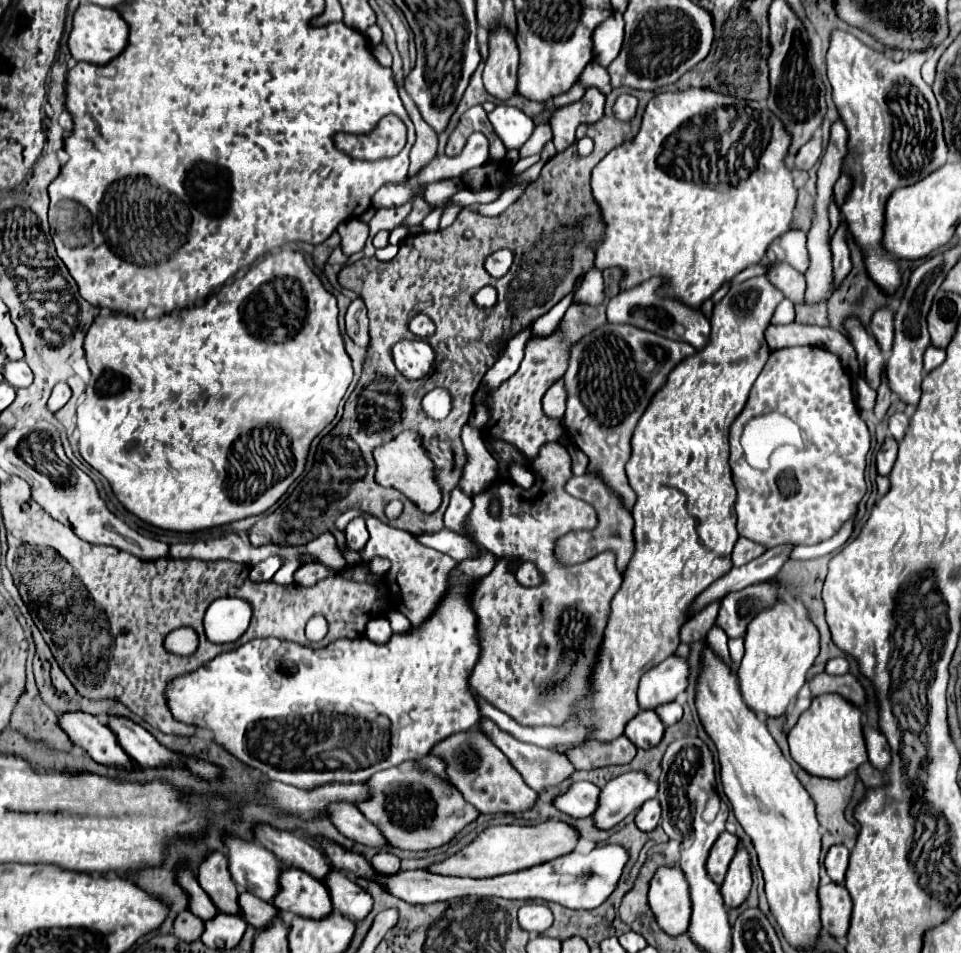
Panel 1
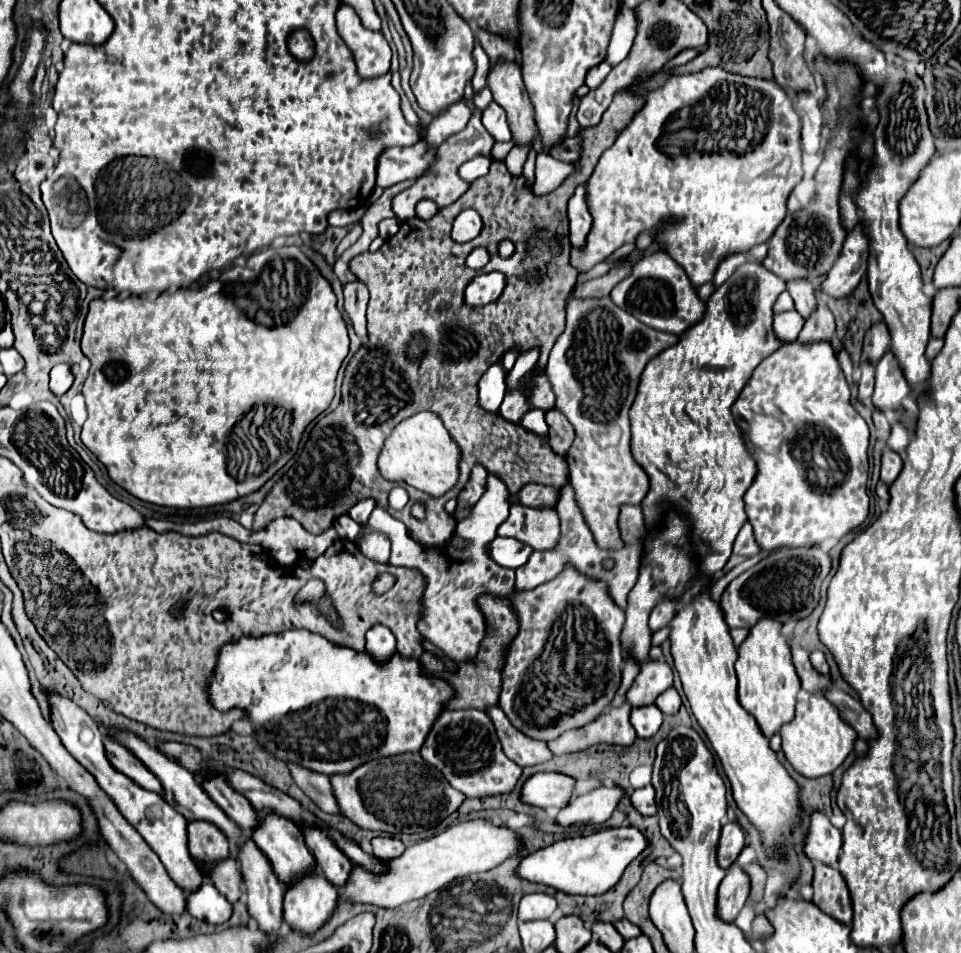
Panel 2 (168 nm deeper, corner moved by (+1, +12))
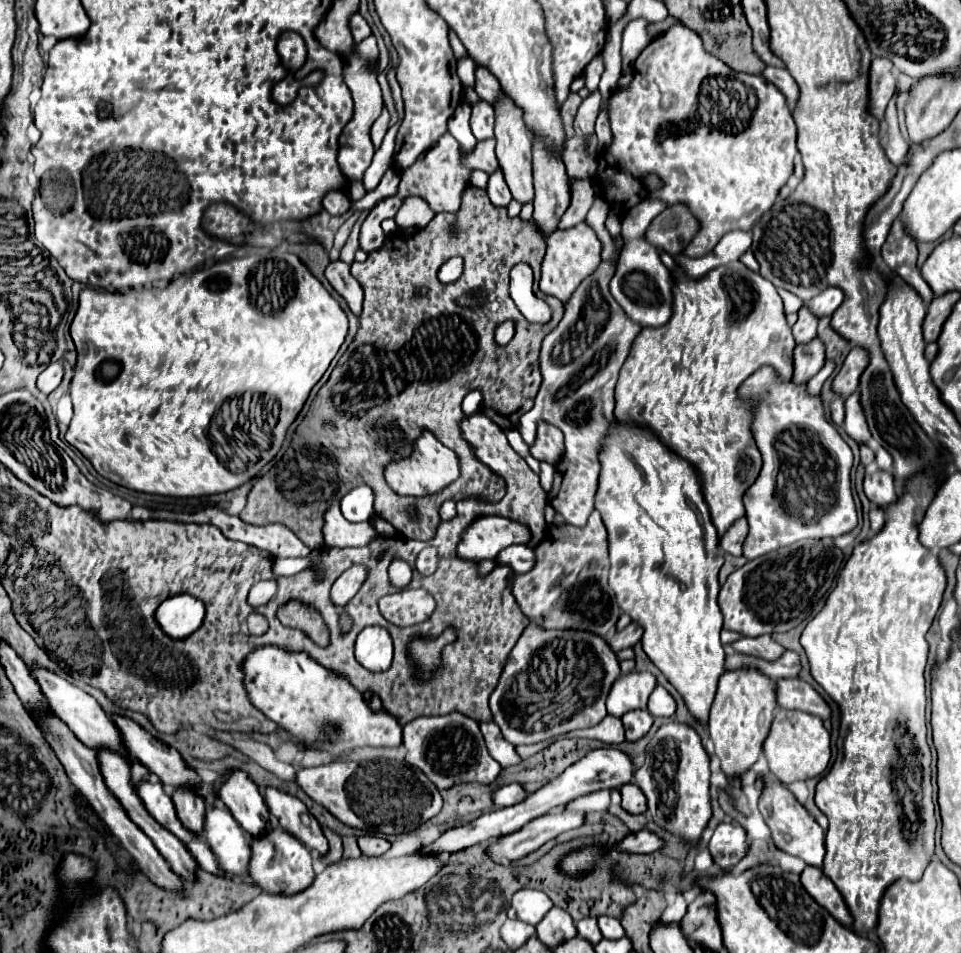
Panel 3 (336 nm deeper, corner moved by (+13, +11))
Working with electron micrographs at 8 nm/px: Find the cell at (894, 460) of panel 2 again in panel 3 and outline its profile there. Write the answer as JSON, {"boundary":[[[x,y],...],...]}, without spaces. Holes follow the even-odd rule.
{"boundary":[[[880,469],[872,475],[866,475],[864,477],[864,493],[878,507],[890,505],[896,499],[894,475],[888,471],[880,471]]]}

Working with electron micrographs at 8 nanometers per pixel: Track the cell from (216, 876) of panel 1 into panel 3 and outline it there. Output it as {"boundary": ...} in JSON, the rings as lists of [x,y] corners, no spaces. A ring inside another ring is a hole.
{"boundary":[[[176,789],[172,801],[176,805],[176,813],[182,825],[190,829],[190,833],[202,835],[206,819],[206,801],[202,801],[202,797],[198,797],[198,793],[190,789]]]}

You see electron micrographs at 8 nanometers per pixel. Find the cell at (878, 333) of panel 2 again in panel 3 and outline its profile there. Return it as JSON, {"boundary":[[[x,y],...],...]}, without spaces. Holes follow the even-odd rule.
{"boundary":[[[852,347],[842,369],[838,371],[838,375],[834,377],[834,383],[832,383],[832,389],[838,393],[838,395],[852,395],[856,389],[858,389],[858,381],[866,369],[866,363],[870,361],[870,353],[866,353],[866,349],[862,347]]]}

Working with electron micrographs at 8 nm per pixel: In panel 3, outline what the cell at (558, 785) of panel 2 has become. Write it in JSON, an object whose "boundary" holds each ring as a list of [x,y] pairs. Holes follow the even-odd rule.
{"boundary":[[[510,783],[510,785],[500,787],[494,793],[494,803],[498,807],[510,807],[510,805],[516,805],[516,803],[524,801],[526,797],[528,797],[528,793],[526,793],[526,789],[520,783]]]}

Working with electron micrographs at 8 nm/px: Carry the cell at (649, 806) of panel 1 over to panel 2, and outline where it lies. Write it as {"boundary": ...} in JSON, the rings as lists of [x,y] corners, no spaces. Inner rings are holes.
{"boundary":[[[648,784],[648,786],[640,788],[640,790],[634,790],[630,800],[632,800],[632,806],[640,814],[644,814],[644,816],[656,814],[656,802],[654,802],[654,788],[652,788],[652,784]]]}

